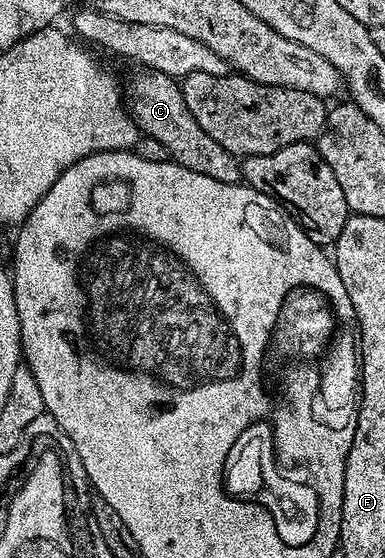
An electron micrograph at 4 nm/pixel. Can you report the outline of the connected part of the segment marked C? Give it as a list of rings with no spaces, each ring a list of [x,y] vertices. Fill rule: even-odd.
[[[150,70],[140,72],[140,76],[132,82],[131,89],[125,92],[125,107],[134,118],[140,133],[157,138],[157,142],[167,148],[168,157],[174,163],[185,166],[185,170],[197,170],[197,174],[205,174],[205,178],[217,178],[217,182],[222,184],[240,183],[240,161],[229,150],[225,150],[221,142],[213,142],[213,138],[209,138],[209,134],[197,126],[197,118],[189,114],[183,89],[176,77]]]

